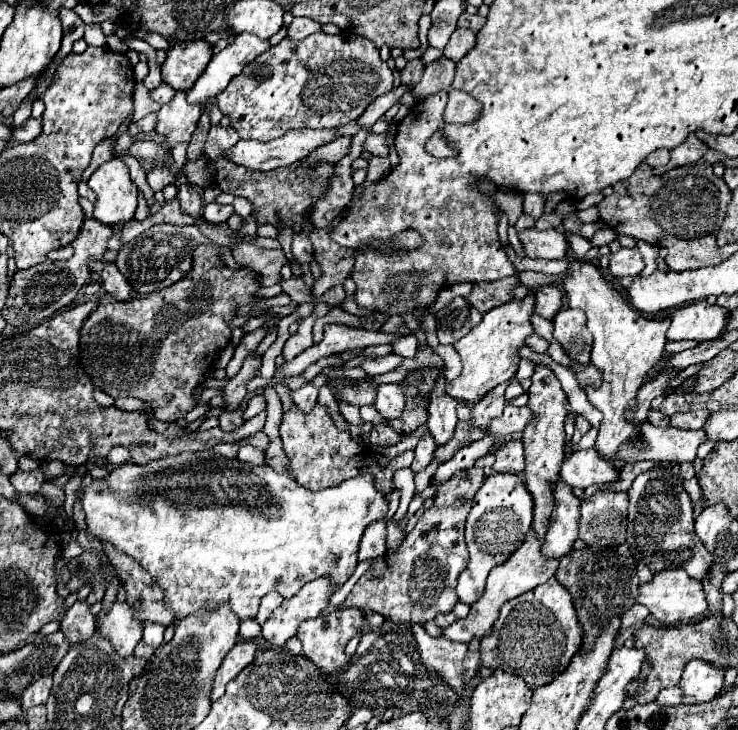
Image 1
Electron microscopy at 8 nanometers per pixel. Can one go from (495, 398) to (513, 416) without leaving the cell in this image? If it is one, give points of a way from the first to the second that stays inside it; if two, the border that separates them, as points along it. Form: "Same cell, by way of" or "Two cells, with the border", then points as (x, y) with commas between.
Two cells, with the border (488, 432), (490, 422), (492, 420), (495, 420), (496, 418), (499, 418), (499, 415), (503, 414), (504, 408), (507, 406), (508, 403)

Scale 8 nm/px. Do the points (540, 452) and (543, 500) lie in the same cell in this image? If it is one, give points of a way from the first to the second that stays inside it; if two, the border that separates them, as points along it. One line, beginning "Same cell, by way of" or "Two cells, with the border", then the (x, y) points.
Same cell, by way of (538, 464), (530, 476)

